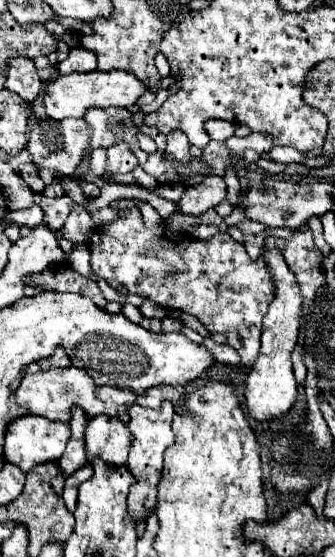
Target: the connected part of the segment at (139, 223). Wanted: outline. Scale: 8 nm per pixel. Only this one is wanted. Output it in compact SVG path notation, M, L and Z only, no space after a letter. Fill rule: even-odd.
M129 208L121 212L123 218L117 218L115 222L107 224L105 228L97 230L97 240L91 240L89 244L89 252L91 252L91 270L93 273L89 278L81 276L79 272L75 272L71 266L63 266L59 270L43 270L37 274L29 274L29 278L25 278L25 286L33 286L33 288L41 288L41 290L53 290L53 292L77 292L81 296L90 298L94 304L104 310L107 300L103 297L97 281L105 280L111 288L119 290L123 288L127 294L139 294L145 296L149 300L153 300L155 304L163 306L163 308L171 308L171 310L181 310L185 314L195 316L211 334L221 332L227 336L227 344L233 346L239 356L241 356L241 364L245 364L247 368L255 362L257 354L259 354L259 346L261 346L261 320L265 318L265 312L273 300L273 282L269 278L269 272L265 270L265 260L251 260L245 254L243 244L239 244L237 240L233 240L227 232L219 232L215 234L211 240L193 240L187 238L185 234L181 236L181 240L177 236L169 238L169 232L163 224L155 226L155 228L147 228L143 224L141 212L139 208ZM175 270L175 276L167 274Z

